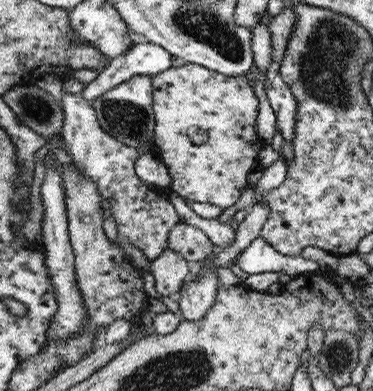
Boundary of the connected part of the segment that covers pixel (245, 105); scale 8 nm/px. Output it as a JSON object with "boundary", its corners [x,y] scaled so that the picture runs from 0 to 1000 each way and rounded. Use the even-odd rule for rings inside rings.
{"boundary":[[[496,164],[488,171],[461,171],[448,184],[429,187],[408,197],[410,212],[410,284],[413,307],[418,322],[413,322],[413,381],[416,394],[429,409],[434,409],[450,430],[453,445],[458,448],[458,486],[472,491],[493,512],[504,509],[515,522],[531,519],[568,519],[568,524],[584,524],[603,535],[627,524],[638,514],[649,488],[665,481],[665,448],[676,437],[676,427],[686,427],[686,402],[692,402],[692,386],[702,381],[716,366],[692,355],[686,345],[686,294],[692,294],[692,248],[681,243],[676,223],[665,217],[665,207],[654,197],[609,197],[606,189],[582,187],[576,179],[552,176],[552,171],[525,164]]]}

